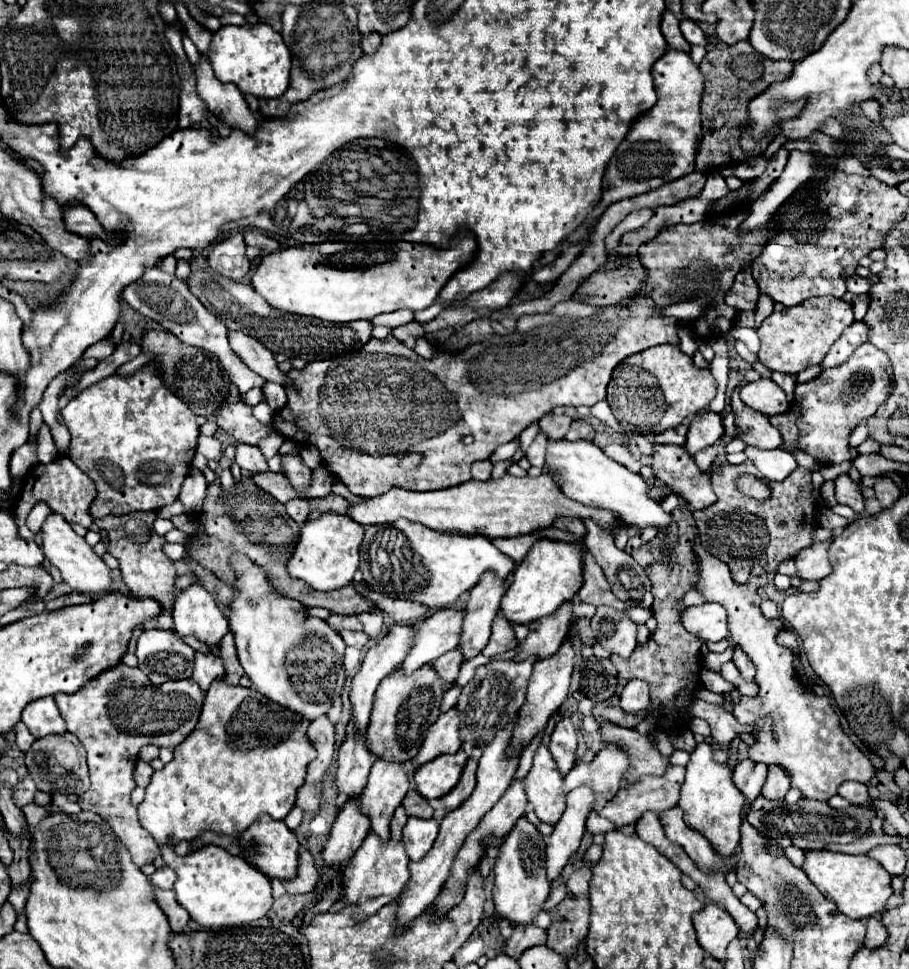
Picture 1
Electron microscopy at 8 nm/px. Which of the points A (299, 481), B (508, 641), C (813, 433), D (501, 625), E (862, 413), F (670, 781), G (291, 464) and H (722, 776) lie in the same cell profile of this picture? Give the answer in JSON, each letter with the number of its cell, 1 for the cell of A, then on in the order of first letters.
{"A":1,"B":2,"C":3,"D":2,"E":3,"F":4,"G":1,"H":5}

